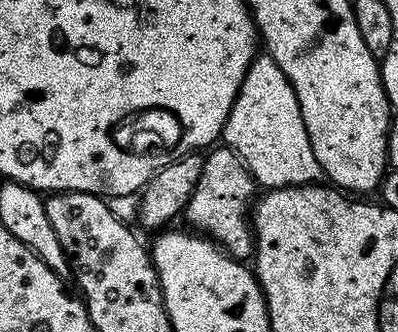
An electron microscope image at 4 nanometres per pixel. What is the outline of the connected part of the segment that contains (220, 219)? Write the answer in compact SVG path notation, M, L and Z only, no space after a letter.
M217 145L204 154L202 176L198 176L198 184L194 184L194 192L184 206L183 221L188 221L193 231L219 244L233 258L251 259L254 254L254 234L246 219L250 214L250 200L255 199L257 194L258 185L243 160L228 145Z

